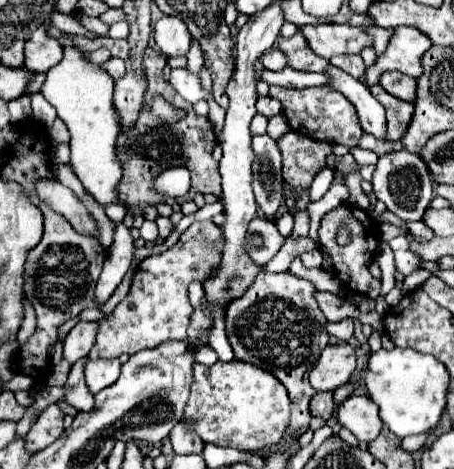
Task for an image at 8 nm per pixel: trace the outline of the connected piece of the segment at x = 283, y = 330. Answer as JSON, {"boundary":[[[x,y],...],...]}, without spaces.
{"boundary":[[[291,271],[283,273],[259,273],[255,283],[247,289],[247,293],[229,303],[225,311],[225,329],[227,339],[233,347],[235,359],[259,365],[261,369],[275,375],[291,397],[291,421],[287,425],[287,433],[279,445],[291,441],[297,433],[303,435],[311,425],[309,415],[309,399],[315,393],[311,383],[307,381],[307,373],[311,365],[319,359],[319,353],[329,341],[325,331],[325,317],[313,299],[315,287],[309,281],[303,281]]]}

